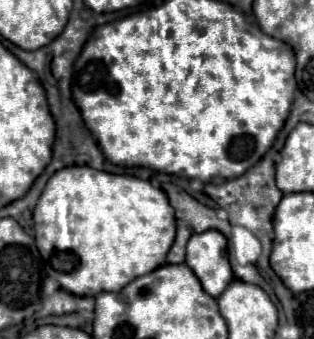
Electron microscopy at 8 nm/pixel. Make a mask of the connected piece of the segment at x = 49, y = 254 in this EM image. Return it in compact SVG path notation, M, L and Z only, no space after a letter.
M74 165L74 167L64 167L64 169L60 169L60 171L56 171L56 173L48 179L48 183L46 183L46 187L44 187L44 191L42 191L38 203L36 203L36 209L34 209L34 237L36 237L36 247L38 247L38 251L40 251L40 255L42 255L44 261L54 263L54 265L46 265L46 269L44 269L46 275L52 277L54 281L58 281L60 287L66 289L68 293L80 295L80 297L96 297L96 295L102 293L102 291L120 291L120 289L126 287L126 283L130 283L132 279L136 279L136 277L140 277L140 275L146 275L146 273L150 273L150 271L154 271L154 269L158 269L158 267L162 267L162 265L166 263L166 253L170 251L170 247L172 247L172 243L174 243L174 235L176 235L174 209L170 207L168 197L164 195L162 189L156 189L156 187L150 185L150 181L142 181L142 179L138 179L138 177L112 175L112 173L106 173L106 171L92 169L92 167L88 167L88 165L84 165L84 167L76 167L76 165Z

